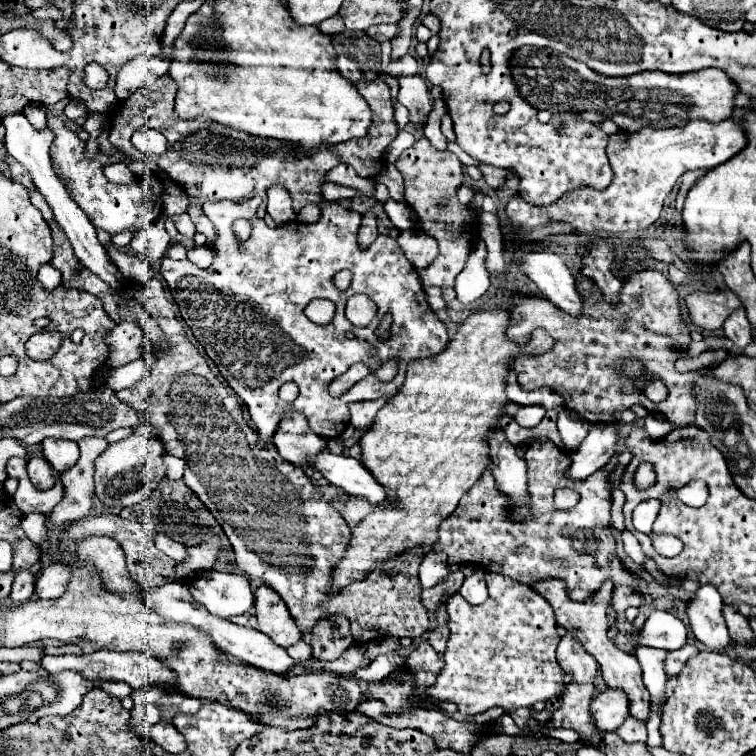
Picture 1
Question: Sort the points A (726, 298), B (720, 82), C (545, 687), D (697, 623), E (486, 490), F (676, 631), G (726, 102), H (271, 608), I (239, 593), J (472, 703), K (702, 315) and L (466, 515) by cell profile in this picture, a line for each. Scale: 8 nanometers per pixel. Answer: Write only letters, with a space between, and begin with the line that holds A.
A K
B G
C J
D
E L
F
H
I

